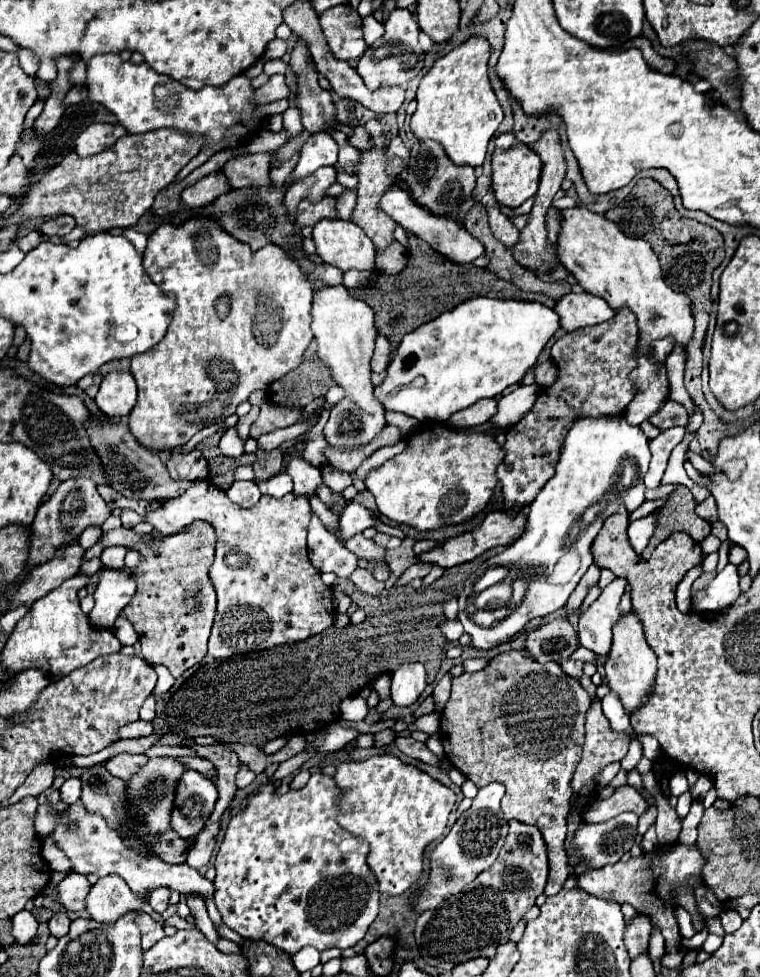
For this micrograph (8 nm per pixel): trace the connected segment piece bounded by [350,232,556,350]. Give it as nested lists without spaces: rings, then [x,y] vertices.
[[[406,232],[408,236],[408,264],[400,274],[388,276],[380,274],[380,288],[378,286],[364,286],[350,290],[350,296],[364,300],[376,314],[376,328],[382,336],[386,336],[392,342],[392,350],[398,348],[400,340],[408,334],[414,332],[418,326],[438,318],[440,314],[456,308],[458,304],[488,296],[488,298],[500,298],[500,300],[530,300],[530,302],[542,302],[550,308],[556,306],[556,302],[544,294],[534,294],[534,292],[522,292],[510,282],[504,282],[496,278],[492,272],[486,268],[478,268],[474,264],[454,264],[446,256],[434,252],[424,240],[418,236]]]

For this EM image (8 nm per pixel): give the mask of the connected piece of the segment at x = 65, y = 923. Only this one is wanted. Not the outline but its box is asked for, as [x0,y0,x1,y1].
[48,912,70,938]

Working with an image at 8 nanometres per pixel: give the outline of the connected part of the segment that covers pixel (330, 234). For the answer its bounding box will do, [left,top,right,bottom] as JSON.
[312,218,376,270]

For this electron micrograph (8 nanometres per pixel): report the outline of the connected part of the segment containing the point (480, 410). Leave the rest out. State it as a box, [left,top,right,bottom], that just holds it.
[448,398,498,428]

